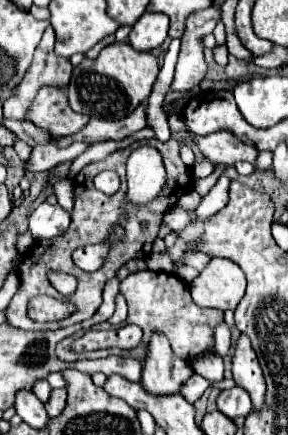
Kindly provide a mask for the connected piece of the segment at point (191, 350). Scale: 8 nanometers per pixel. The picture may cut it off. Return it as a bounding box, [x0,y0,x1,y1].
[81,270,223,362]

